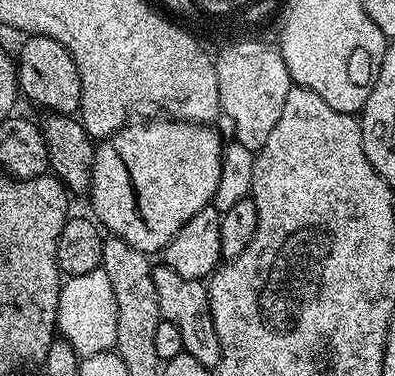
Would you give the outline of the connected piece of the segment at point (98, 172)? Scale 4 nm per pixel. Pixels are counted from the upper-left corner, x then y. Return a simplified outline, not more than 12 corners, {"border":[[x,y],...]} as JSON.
{"border":[[130,122],[94,149],[97,223],[161,253],[211,207],[224,140]]}

